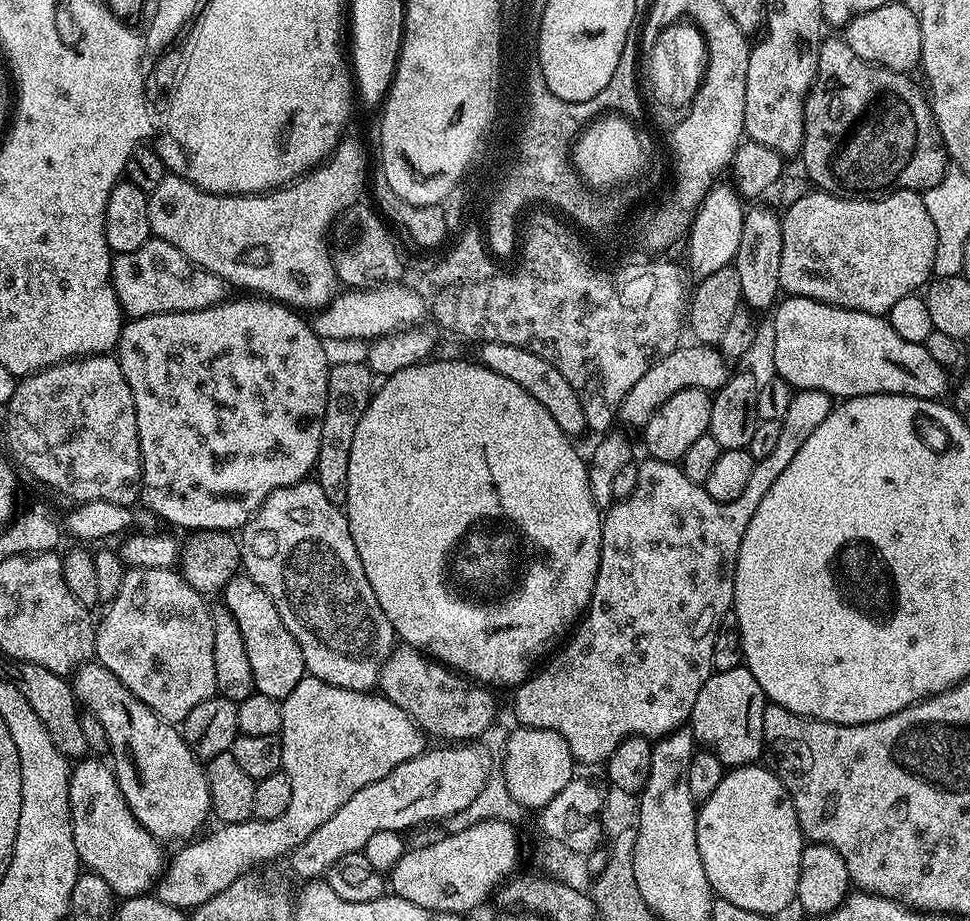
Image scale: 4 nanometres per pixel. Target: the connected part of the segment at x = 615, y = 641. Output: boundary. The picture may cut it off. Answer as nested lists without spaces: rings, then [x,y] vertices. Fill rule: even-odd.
[[[796,390],[791,395],[792,401],[785,406],[784,416],[779,417],[782,430],[778,442],[774,446],[774,451],[766,458],[757,460],[754,466],[754,474],[750,474],[750,482],[746,485],[746,491],[743,492],[742,498],[734,498],[734,502],[720,504],[714,498],[710,498],[710,494],[706,494],[706,490],[701,485],[692,484],[690,478],[686,478],[686,474],[681,470],[679,463],[671,464],[651,458],[644,458],[644,461],[639,461],[638,486],[634,486],[634,494],[630,494],[630,498],[625,500],[615,501],[612,507],[607,509],[600,525],[600,561],[594,582],[594,594],[588,603],[588,611],[579,621],[578,630],[571,633],[567,643],[543,667],[533,671],[532,675],[515,689],[516,697],[512,700],[512,708],[516,711],[517,718],[520,719],[517,721],[523,727],[545,728],[562,734],[562,738],[566,738],[573,757],[577,761],[596,762],[600,760],[600,762],[604,762],[619,746],[620,741],[626,739],[627,736],[635,734],[659,738],[675,731],[691,717],[694,702],[698,699],[698,690],[702,690],[702,686],[706,686],[706,682],[714,671],[712,667],[714,634],[724,617],[729,615],[734,608],[732,599],[734,598],[734,582],[736,581],[736,559],[738,558],[738,550],[742,546],[742,538],[746,534],[746,526],[750,526],[750,518],[754,518],[754,510],[758,510],[762,498],[766,498],[766,494],[770,491],[770,486],[774,486],[774,482],[781,476],[782,470],[786,470],[786,466],[790,466],[794,454],[798,454],[798,450],[802,450],[806,438],[810,438],[810,434],[814,434],[814,430],[818,430],[818,426],[822,426],[826,414],[830,414],[834,407],[833,397],[828,396],[822,390]]]

